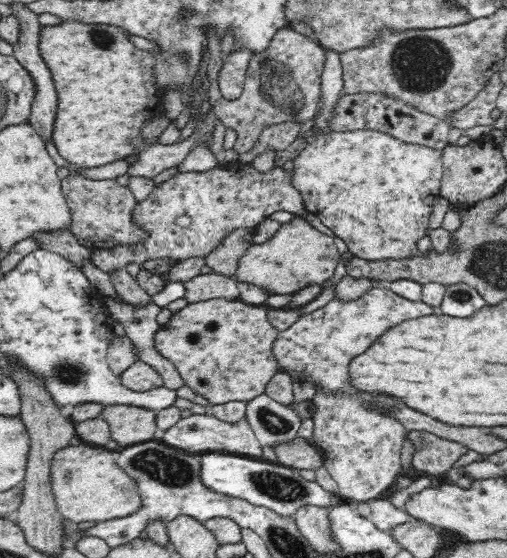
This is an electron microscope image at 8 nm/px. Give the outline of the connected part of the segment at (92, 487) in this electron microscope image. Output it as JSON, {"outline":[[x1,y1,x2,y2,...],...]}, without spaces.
{"outline":[[73,442,63,446,62,450,54,454,51,461,51,488,62,517,72,519,74,524,86,521,104,522,131,516,142,508,142,496,139,494,138,487,126,472,118,467,112,453,103,446]]}

